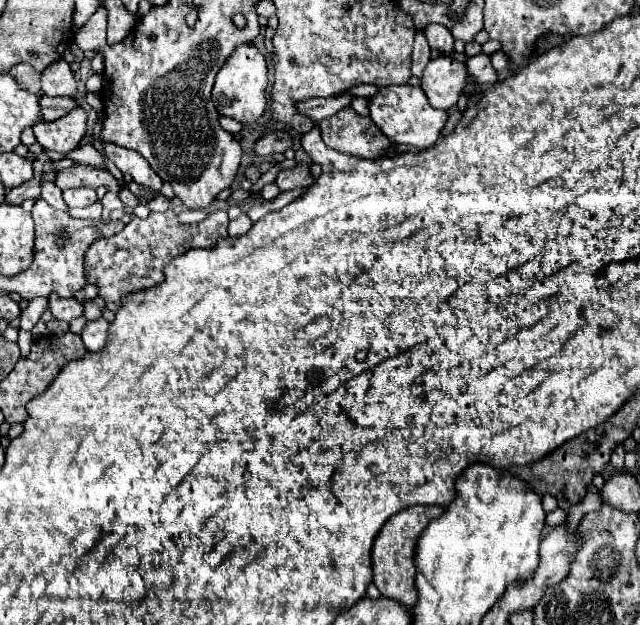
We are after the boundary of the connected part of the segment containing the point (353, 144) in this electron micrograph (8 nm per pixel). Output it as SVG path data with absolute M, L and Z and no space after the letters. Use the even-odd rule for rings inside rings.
M350 106L322 120L318 126L326 146L360 158L382 158L392 144L390 138L382 136L382 130L374 126L370 116L360 116Z

